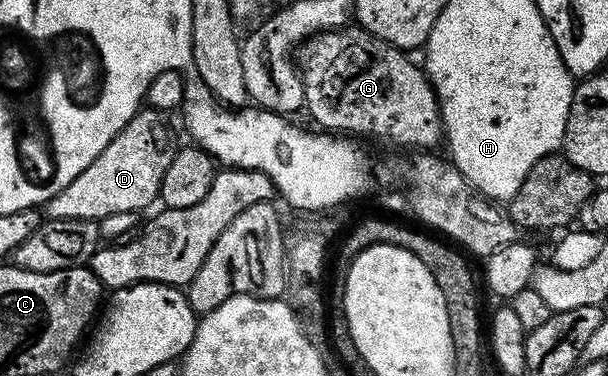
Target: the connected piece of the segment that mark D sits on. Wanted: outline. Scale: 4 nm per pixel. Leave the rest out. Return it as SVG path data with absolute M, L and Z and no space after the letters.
M156 108L138 110L129 119L127 126L119 130L117 137L101 153L83 174L79 174L59 194L47 201L48 219L51 220L95 220L107 218L107 214L120 212L140 213L141 208L156 201L161 195L163 174L171 166L175 151L173 132L164 115Z

